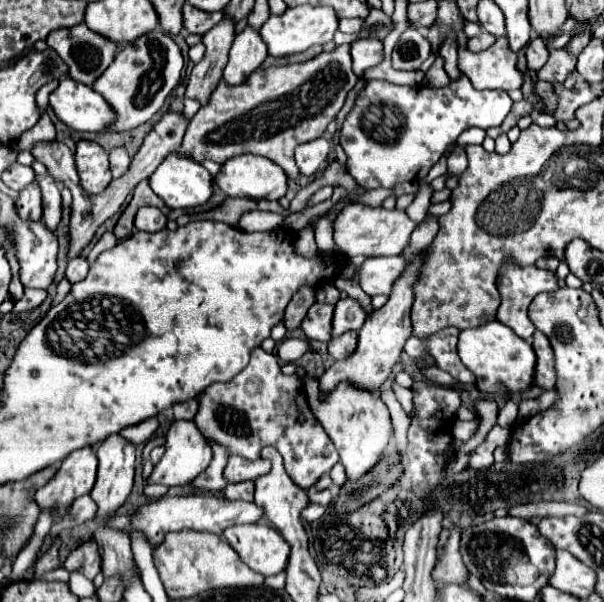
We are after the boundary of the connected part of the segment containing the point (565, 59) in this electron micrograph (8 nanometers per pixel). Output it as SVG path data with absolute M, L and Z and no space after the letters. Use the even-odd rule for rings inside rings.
M565 46L563 48L555 48L547 60L547 64L537 70L539 80L547 80L547 82L563 82L567 78L569 72L575 70L577 64L577 56L573 56Z

